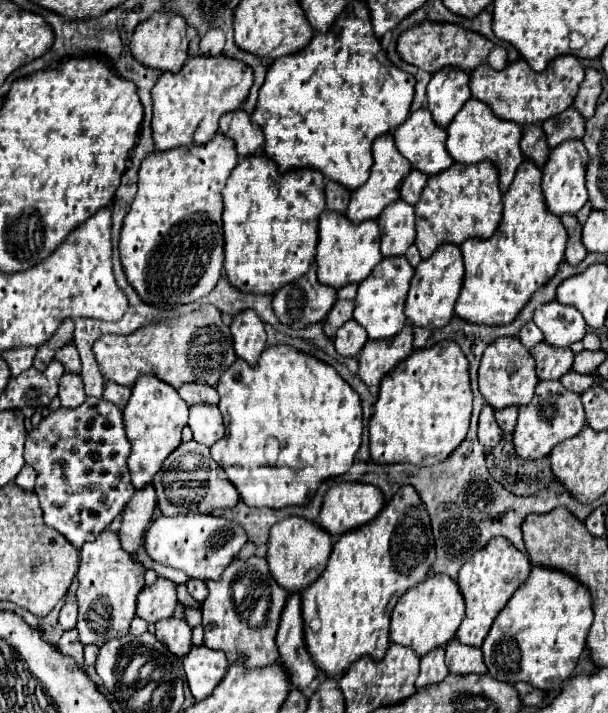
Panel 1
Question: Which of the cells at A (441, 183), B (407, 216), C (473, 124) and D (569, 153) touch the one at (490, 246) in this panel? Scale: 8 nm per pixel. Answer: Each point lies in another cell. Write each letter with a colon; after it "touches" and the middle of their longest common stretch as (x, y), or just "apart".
A: touches (494, 230)
B: apart
C: touches (513, 177)
D: touches (544, 198)

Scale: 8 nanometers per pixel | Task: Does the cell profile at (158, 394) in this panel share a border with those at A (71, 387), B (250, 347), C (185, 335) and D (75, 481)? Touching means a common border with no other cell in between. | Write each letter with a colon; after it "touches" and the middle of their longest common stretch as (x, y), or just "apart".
A: apart
B: apart
C: touches (157, 378)
D: touches (129, 451)

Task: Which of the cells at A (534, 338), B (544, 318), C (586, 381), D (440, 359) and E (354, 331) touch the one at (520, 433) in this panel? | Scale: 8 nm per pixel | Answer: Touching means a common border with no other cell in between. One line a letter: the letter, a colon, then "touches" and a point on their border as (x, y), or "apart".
A: apart
B: apart
C: touches (568, 389)
D: apart
E: apart

